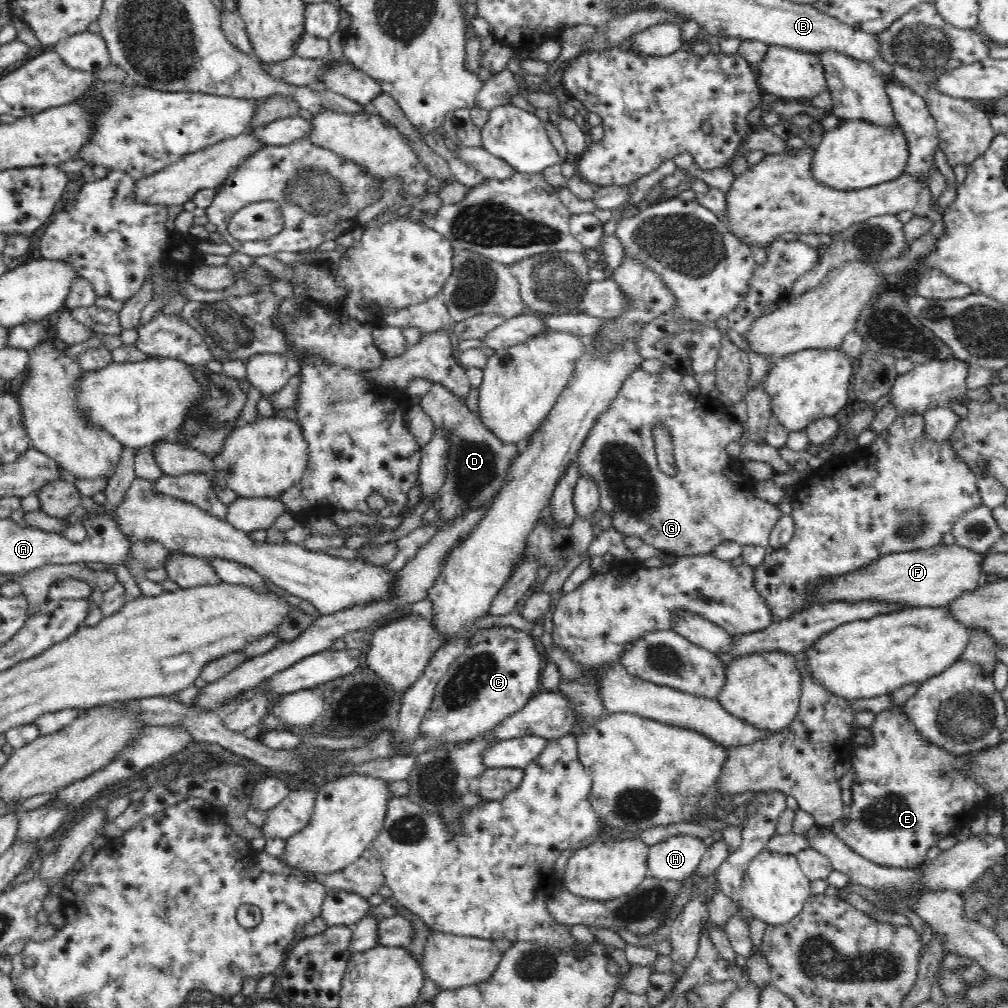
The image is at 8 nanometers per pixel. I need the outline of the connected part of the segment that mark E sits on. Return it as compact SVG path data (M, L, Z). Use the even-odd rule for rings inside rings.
M896 705L880 712L876 715L876 721L873 726L870 728L871 734L874 738L874 744L870 746L858 746L850 759L852 768L856 771L856 778L854 778L854 784L851 786L852 792L852 803L850 807L850 814L847 816L842 816L838 820L834 821L829 827L831 831L842 839L848 847L850 847L854 852L860 854L866 860L870 860L879 866L894 867L894 868L914 868L920 866L922 862L925 862L925 855L927 850L936 846L937 842L941 838L946 838L946 836L954 835L962 825L958 823L958 820L962 820L962 814L966 812L969 808L974 808L974 804L983 802L990 798L989 792L981 785L978 784L975 780L970 780L965 776L965 770L969 765L969 762L973 759L975 752L967 753L966 755L960 754L950 754L945 750L942 750L940 746L936 746L934 743L927 742L925 738L922 738L921 734L918 734L916 727L910 723L910 719L906 717L903 707L898 707Z

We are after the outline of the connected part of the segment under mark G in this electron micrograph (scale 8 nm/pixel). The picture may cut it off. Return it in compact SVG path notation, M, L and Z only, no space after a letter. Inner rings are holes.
M667 366L660 372L660 374L650 374L641 369L636 369L628 379L624 382L622 389L618 392L618 396L614 398L612 404L610 404L606 412L602 412L598 416L598 420L595 422L590 434L586 437L583 447L580 449L577 463L579 473L581 476L589 476L599 488L599 503L605 514L610 514L612 517L613 527L621 532L624 536L637 536L642 539L644 544L650 544L654 548L658 548L668 554L673 553L676 557L690 556L700 554L711 554L714 552L714 548L722 542L738 542L738 544L752 545L752 546L768 546L770 532L774 528L774 525L778 522L778 519L783 515L780 512L778 504L772 504L771 502L765 502L761 498L756 496L738 496L738 486L734 486L734 480L730 480L730 476L726 476L728 472L724 472L724 468L728 466L728 452L726 446L732 442L732 440L739 440L744 432L747 432L747 425L739 423L737 418L734 418L734 414L731 413L729 406L724 405L719 397L707 397L707 396L693 396L686 391L684 385L682 385L683 374L674 370L672 367ZM656 424L663 424L667 430L669 430L672 444L673 444L673 457L676 465L676 474L669 475L660 470L659 462L657 461L657 454L654 442L654 426Z

